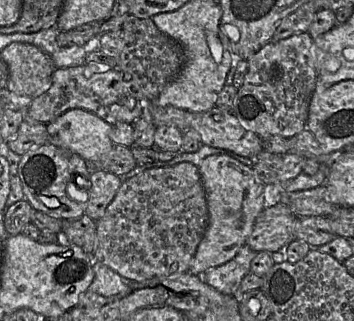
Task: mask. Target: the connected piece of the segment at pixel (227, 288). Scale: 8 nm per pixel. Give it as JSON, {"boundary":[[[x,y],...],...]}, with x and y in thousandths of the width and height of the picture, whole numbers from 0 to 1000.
{"boundary":[[[692,760],[650,813],[556,860],[619,910],[664,922],[684,869],[706,847],[706,822],[723,788]]]}

